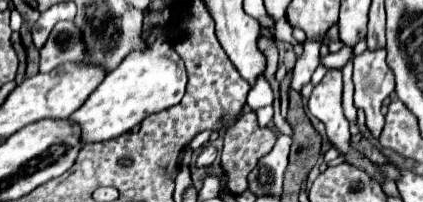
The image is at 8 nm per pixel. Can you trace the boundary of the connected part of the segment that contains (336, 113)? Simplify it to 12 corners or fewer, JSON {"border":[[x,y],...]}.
{"border":[[330,69],[314,87],[308,109],[326,125],[340,155],[378,183],[398,179],[394,167],[376,165],[350,143],[342,111],[342,73]]}

